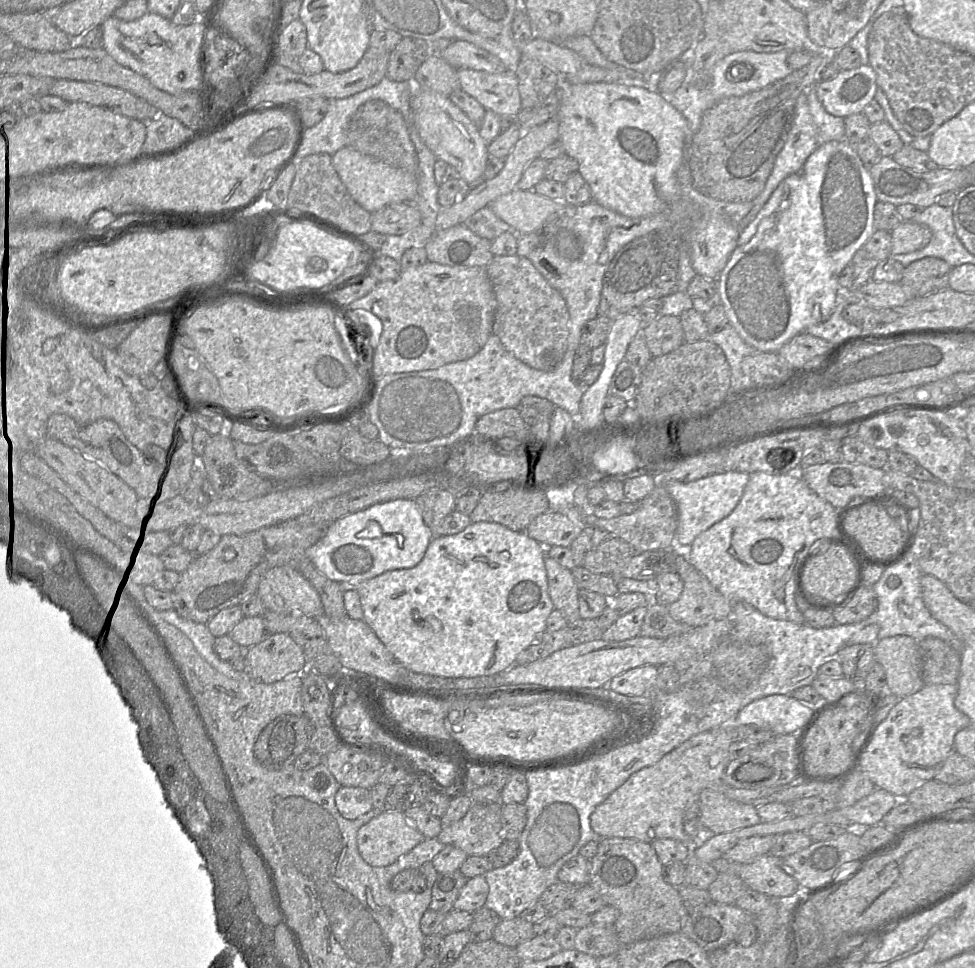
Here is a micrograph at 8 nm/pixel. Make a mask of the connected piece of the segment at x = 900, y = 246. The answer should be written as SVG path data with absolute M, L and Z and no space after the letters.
M901 221L890 233L890 255L920 250L929 243L932 237L932 232L927 226L913 221Z

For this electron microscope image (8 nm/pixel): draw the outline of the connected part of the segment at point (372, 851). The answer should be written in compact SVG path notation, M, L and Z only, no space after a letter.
M383 811L357 832L357 845L362 858L374 867L389 866L408 853L425 837L405 817L403 811Z

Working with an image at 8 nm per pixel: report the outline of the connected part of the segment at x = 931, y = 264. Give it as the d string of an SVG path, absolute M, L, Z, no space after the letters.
M925 257L905 267L899 284L909 298L921 298L947 289L951 269L942 259Z

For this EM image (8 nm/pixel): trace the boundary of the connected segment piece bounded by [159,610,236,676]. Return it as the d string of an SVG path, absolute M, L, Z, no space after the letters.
M176 610L159 612L161 618L184 633L193 643L197 652L214 668L226 676L236 674L229 661L221 660L214 651L215 637L207 624L198 624L184 619Z

